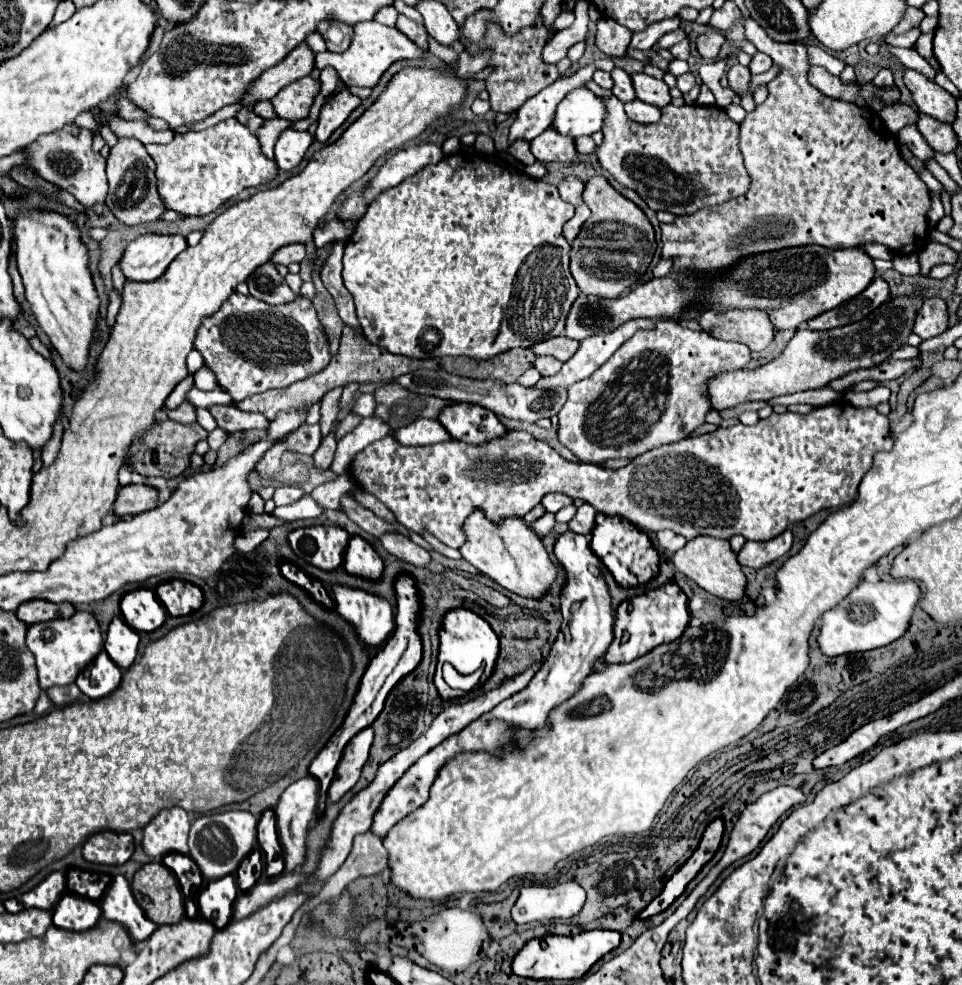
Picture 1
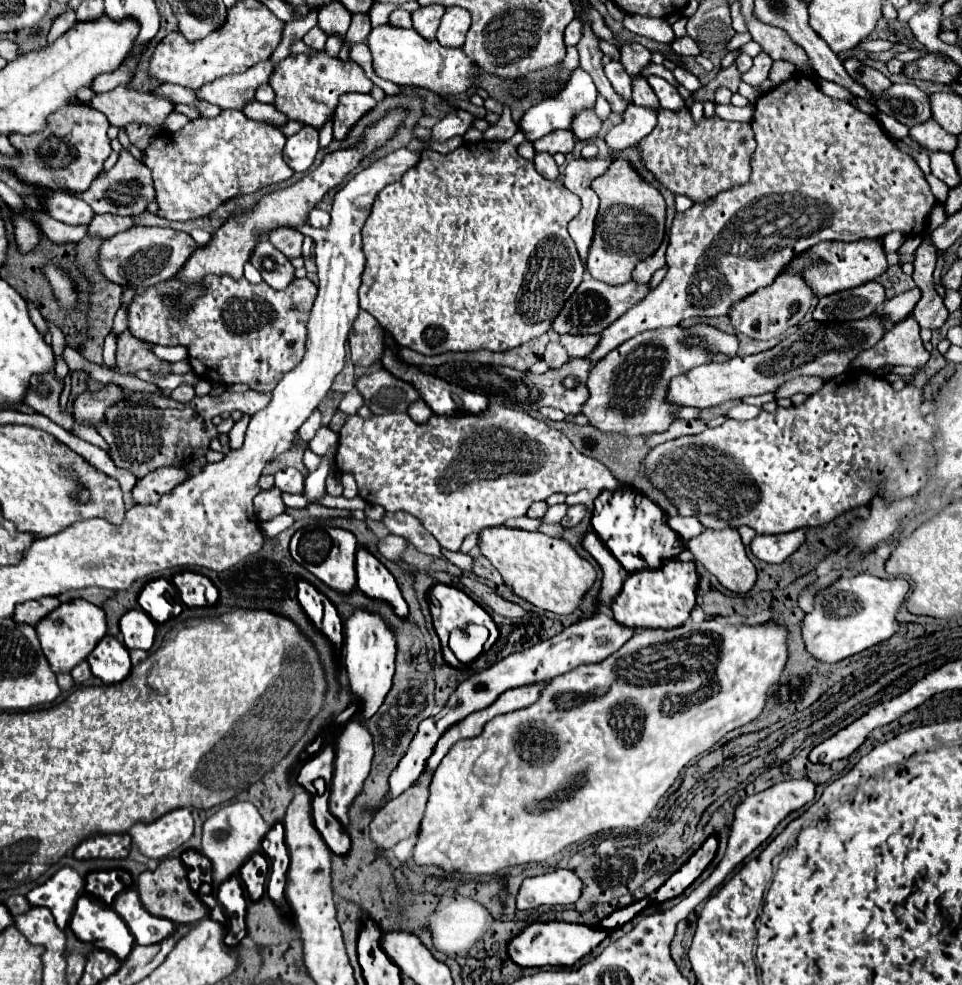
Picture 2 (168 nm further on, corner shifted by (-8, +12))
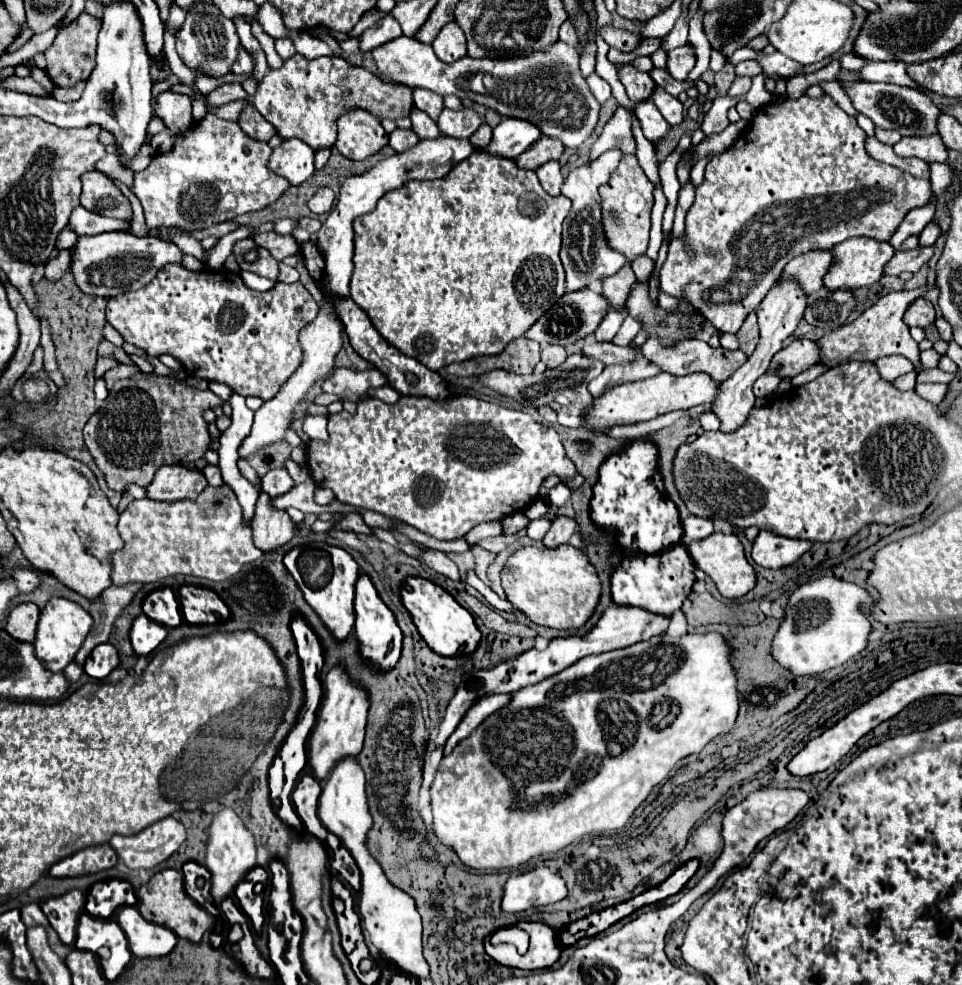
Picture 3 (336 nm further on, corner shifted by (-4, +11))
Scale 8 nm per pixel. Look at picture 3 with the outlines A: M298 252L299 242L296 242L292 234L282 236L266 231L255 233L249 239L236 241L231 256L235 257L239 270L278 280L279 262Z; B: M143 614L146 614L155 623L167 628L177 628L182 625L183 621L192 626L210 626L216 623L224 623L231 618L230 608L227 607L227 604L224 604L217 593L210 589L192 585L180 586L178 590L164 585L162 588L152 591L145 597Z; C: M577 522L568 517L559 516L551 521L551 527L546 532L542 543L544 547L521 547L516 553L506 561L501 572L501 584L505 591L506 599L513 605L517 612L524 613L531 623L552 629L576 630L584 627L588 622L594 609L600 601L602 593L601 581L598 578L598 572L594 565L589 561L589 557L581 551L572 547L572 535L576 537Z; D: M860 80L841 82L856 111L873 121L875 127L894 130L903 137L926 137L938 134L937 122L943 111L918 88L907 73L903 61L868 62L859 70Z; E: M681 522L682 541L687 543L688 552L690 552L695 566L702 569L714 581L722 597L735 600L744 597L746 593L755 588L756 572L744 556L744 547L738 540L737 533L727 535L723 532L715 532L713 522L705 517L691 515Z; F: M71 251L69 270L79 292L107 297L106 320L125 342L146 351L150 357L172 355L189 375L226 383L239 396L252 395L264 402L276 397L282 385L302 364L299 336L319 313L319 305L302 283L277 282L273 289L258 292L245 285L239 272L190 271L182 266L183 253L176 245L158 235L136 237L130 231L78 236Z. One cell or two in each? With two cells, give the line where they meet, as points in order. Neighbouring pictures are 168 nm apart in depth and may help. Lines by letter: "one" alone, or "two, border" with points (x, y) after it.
A: two, border (251, 238), (264, 248), (278, 262)
B: two, border (178, 590), (178, 599), (184, 620)
C: two, border (571, 543), (560, 544), (553, 548), (544, 547)
D: two, border (860, 81), (883, 81), (918, 88)
E: two, border (715, 532), (703, 538), (690, 541), (687, 544)
F: two, border (180, 264), (165, 264), (140, 288), (107, 298)

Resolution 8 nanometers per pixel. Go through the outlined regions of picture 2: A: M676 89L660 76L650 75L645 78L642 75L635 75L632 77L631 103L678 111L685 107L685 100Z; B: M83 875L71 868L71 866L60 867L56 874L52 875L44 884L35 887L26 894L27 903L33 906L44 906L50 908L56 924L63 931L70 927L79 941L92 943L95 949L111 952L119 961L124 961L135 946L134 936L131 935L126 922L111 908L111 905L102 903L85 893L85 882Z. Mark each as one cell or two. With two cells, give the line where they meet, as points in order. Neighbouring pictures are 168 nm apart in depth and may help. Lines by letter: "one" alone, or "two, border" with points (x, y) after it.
A: two, border (647, 78), (646, 81), (661, 107)
B: two, border (84, 892), (74, 901), (73, 910), (68, 921), (69, 926)

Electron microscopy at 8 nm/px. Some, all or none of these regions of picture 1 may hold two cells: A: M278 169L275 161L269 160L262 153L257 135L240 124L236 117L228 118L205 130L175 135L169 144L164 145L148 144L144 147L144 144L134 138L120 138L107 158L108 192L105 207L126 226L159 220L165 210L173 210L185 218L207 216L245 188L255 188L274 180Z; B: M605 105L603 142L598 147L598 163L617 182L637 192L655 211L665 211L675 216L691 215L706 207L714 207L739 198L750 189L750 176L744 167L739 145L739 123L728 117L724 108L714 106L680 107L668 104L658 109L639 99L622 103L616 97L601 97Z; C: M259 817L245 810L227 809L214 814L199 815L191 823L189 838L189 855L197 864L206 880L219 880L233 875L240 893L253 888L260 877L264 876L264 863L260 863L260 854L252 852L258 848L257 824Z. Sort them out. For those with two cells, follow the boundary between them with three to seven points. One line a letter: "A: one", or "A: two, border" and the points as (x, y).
A: two, border (145, 147), (145, 151), (154, 162), (157, 193), (166, 209)
B: two, border (625, 103), (625, 113), (633, 121), (642, 124), (654, 123), (659, 118), (661, 109)
C: two, border (252, 852), (238, 865), (234, 875)

